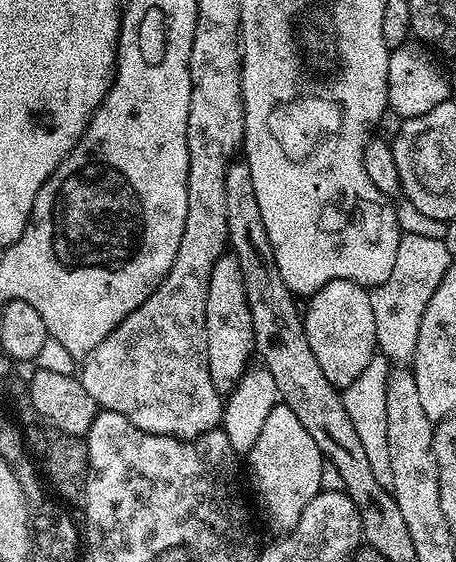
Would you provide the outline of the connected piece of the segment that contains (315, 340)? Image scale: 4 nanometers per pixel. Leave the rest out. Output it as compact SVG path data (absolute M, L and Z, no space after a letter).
M333 279L324 285L320 290L311 294L308 307L304 309L303 323L305 325L305 336L312 348L312 353L320 364L320 369L328 381L332 381L334 387L339 389L347 387L364 371L370 362L373 362L373 353L376 353L376 325L370 291L361 283L356 283L350 279Z

